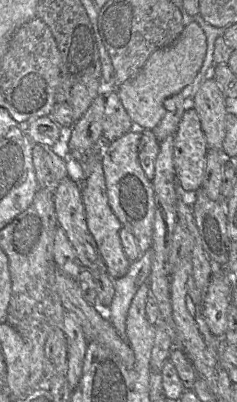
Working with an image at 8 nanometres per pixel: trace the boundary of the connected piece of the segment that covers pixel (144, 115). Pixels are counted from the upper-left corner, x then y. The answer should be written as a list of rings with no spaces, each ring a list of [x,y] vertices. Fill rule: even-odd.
[[[197,22],[186,25],[177,40],[153,52],[142,69],[117,89],[119,98],[137,128],[153,130],[165,114],[165,102],[191,84],[207,53],[207,39]]]

